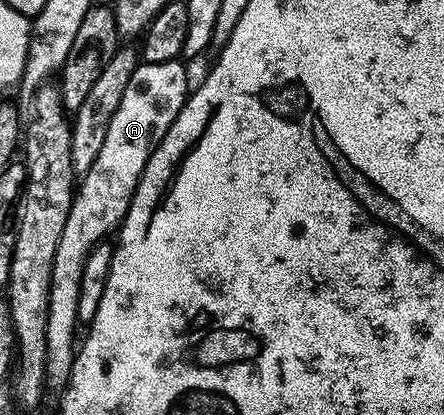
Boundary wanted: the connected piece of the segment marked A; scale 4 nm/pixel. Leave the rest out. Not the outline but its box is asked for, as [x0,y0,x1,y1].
[46,59,190,388]

